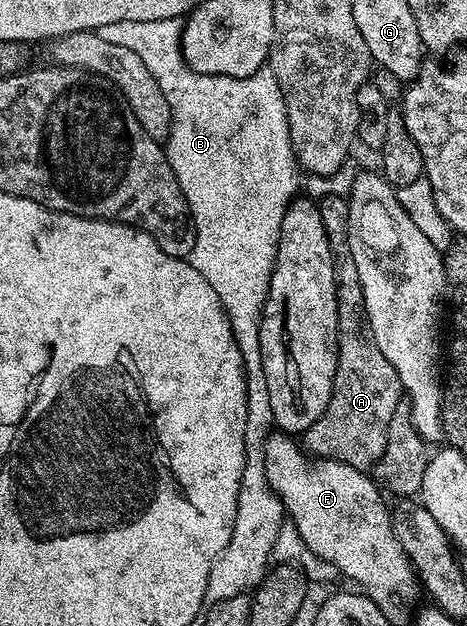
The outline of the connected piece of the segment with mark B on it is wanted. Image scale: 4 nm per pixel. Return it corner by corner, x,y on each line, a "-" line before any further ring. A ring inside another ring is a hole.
182,19
112,21
112,25
100,25
97,32
102,40
112,45
124,45
124,49
132,49
132,53
136,53
136,57
140,57
140,61
148,65
148,73
156,77
156,85
160,85
160,93
164,93
168,101
170,133
164,140
164,150
168,165
172,165
172,173
176,175
176,181
188,201
196,233
196,241
192,245
188,261
194,266
196,273
200,273
200,277
204,277
204,281
212,285
216,297
220,297
220,305
232,325
232,333
244,361
248,393
246,460
232,537
224,553
220,553
220,557
212,565
212,573
208,573
205,606
211,607
216,605
216,601
224,601
227,597
253,592
261,583
274,557
276,537
280,537
280,529
287,518
286,509
282,506
280,497
271,489
266,472
266,439
275,430
275,425
272,400
268,397
268,381
264,377
260,325
274,272
284,213
287,205
299,194
300,168
294,155
286,98
278,84
278,76
269,69
257,71
248,77
196,73
182,56
183,26

